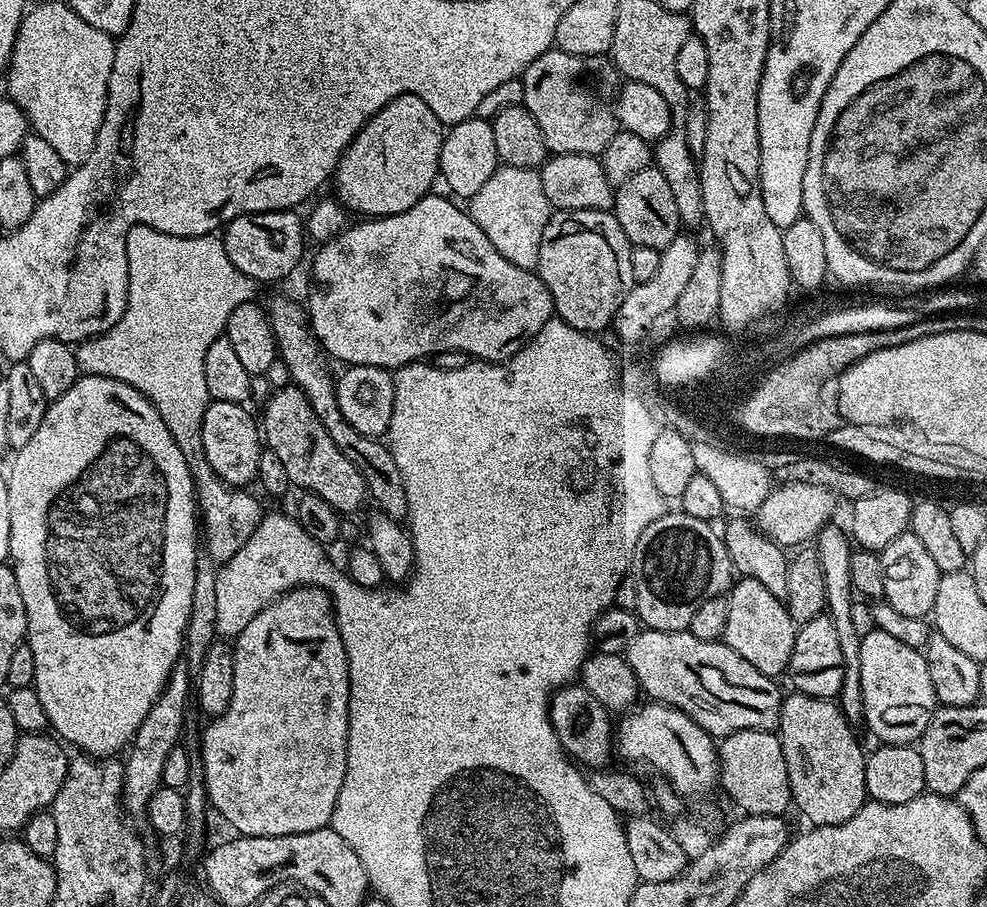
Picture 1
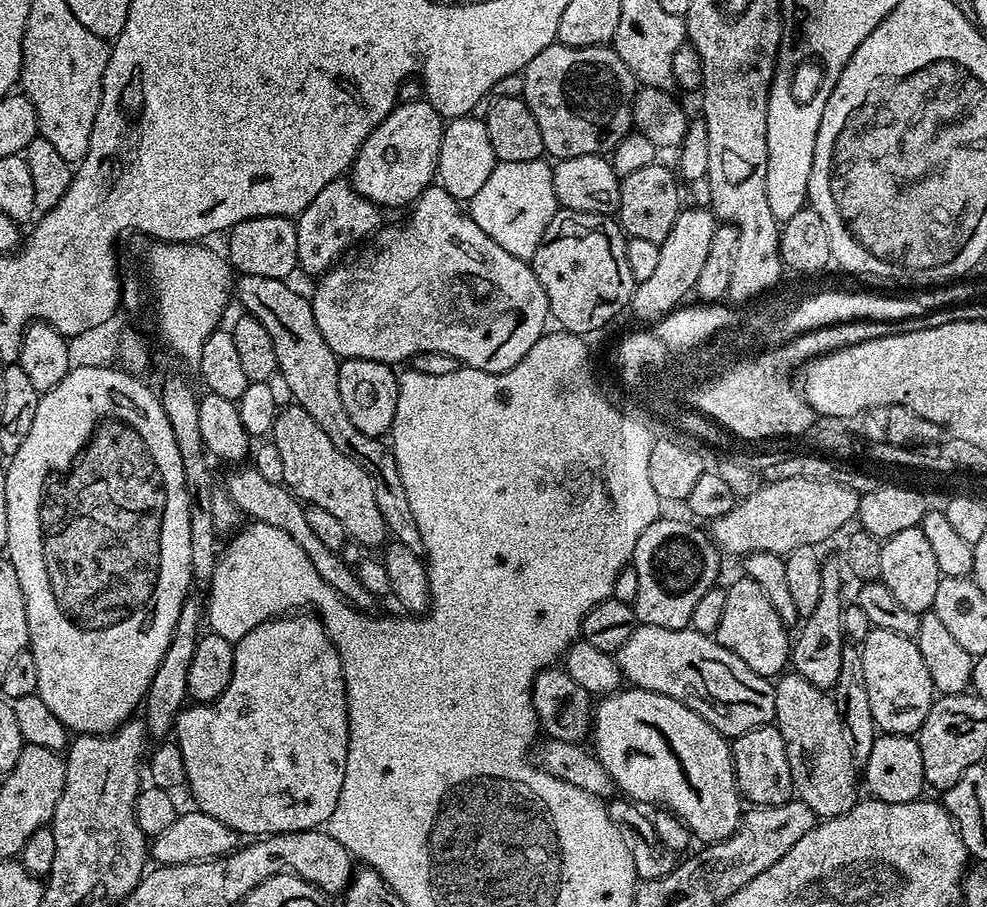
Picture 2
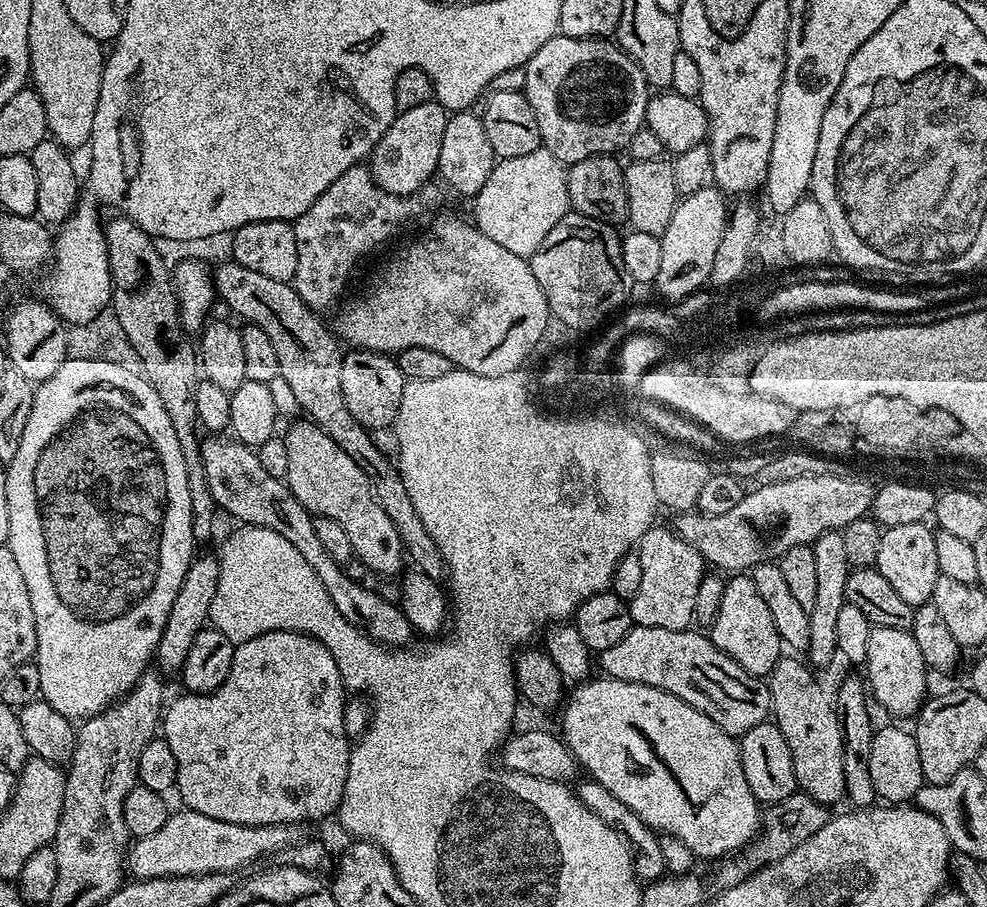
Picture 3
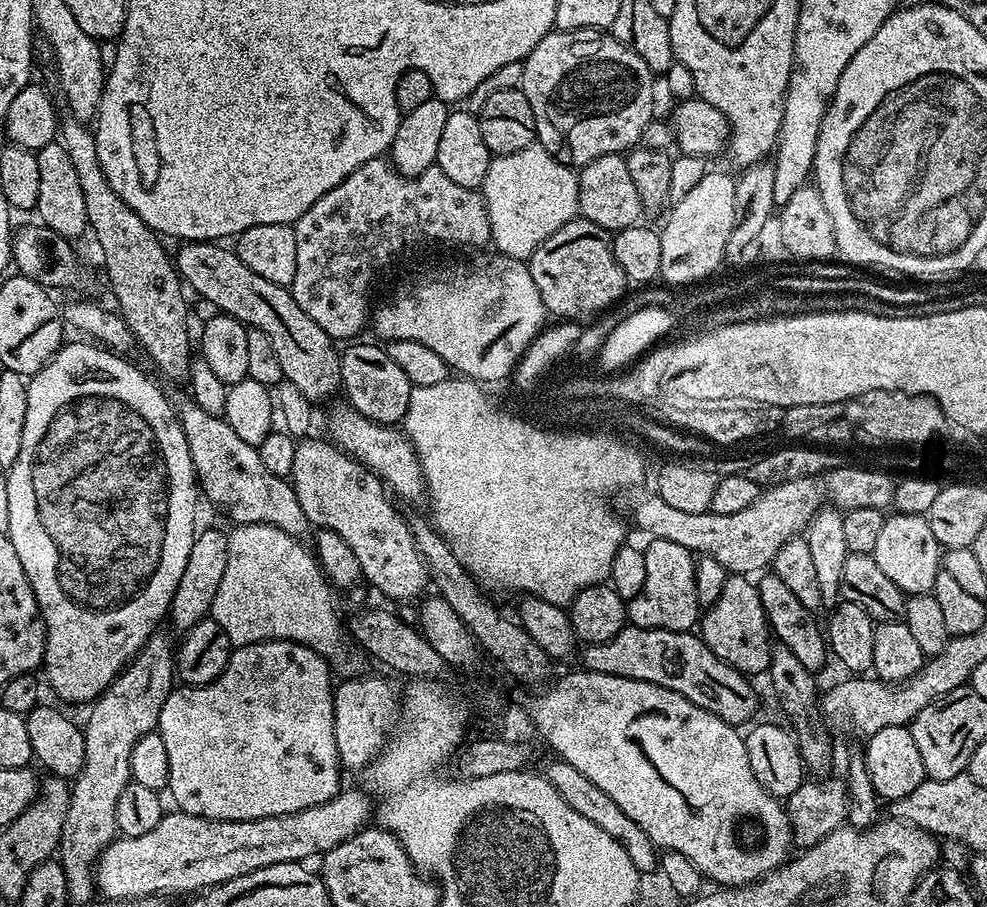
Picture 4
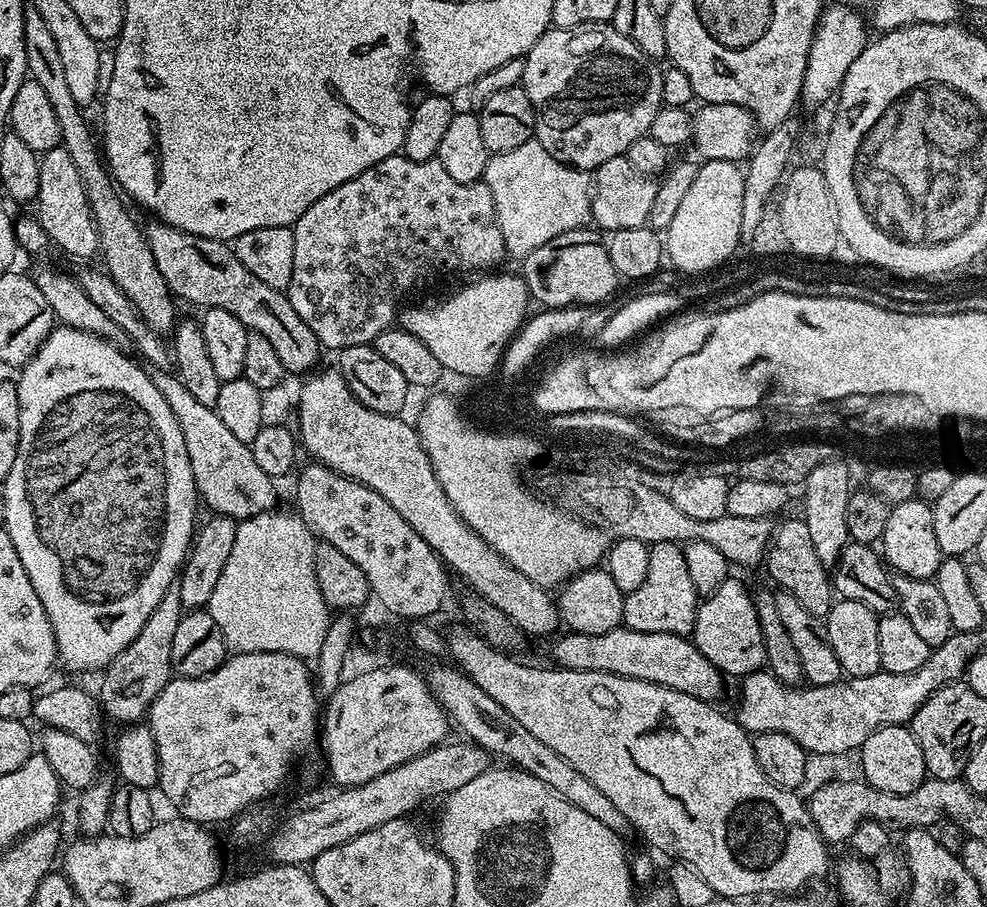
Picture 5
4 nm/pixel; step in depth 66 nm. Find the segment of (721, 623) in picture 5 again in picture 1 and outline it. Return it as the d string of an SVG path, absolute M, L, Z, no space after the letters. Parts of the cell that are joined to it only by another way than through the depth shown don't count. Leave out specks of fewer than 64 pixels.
M754 578L737 579L727 597L730 610L726 617L723 643L728 644L734 654L746 658L754 670L762 670L762 674L773 678L783 677L788 670L790 654L794 654L794 638L798 627L790 618L783 599L770 594L770 590L754 582Z

